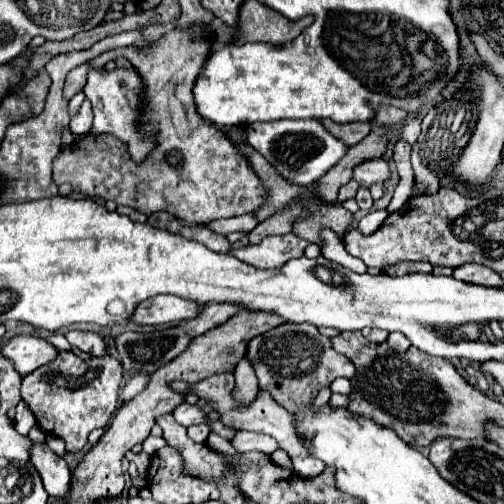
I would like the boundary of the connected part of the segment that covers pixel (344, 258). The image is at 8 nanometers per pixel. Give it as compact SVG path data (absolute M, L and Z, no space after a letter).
M323 230L323 238L325 238L325 246L321 248L321 252L325 258L329 258L329 260L333 260L333 262L337 262L337 264L341 264L341 266L345 266L345 268L349 268L358 274L367 272L367 266L359 258L353 258L347 254L345 246L335 236L335 232Z

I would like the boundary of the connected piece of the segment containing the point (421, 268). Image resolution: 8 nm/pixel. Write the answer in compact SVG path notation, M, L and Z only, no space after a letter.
M399 262L395 266L389 266L387 270L383 270L385 274L391 274L391 276L405 276L405 274L411 274L411 272L433 272L433 266L429 262Z

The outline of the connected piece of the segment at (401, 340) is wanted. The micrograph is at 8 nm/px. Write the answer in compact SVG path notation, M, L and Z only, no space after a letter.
M391 332L389 338L387 338L387 344L389 344L393 350L397 350L397 352L403 352L403 350L407 350L407 348L411 346L411 342L409 342L403 334L399 334L399 332Z

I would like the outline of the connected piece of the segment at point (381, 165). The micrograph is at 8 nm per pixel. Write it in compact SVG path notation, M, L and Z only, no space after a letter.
M375 158L355 166L353 178L359 182L359 186L371 188L373 184L385 184L391 178L391 170L383 158Z

